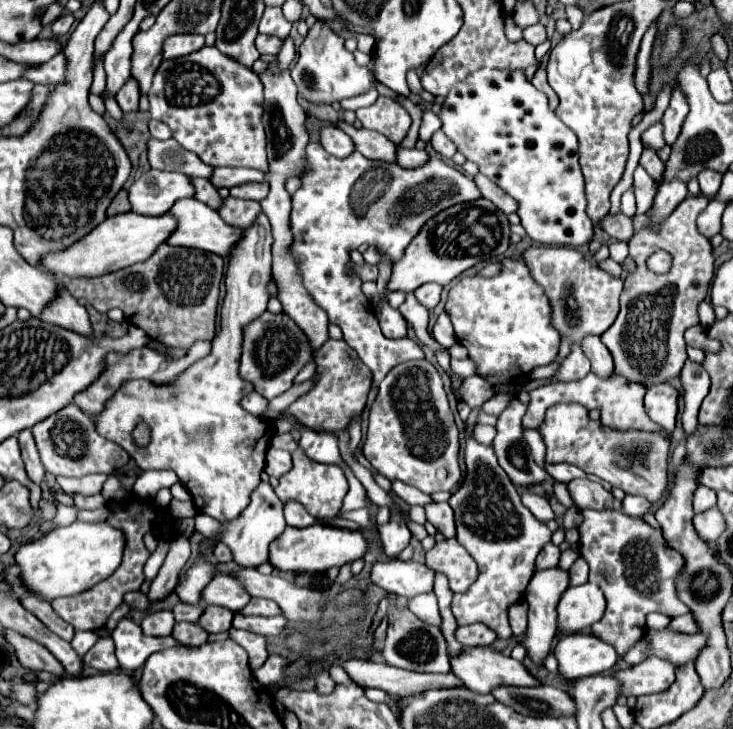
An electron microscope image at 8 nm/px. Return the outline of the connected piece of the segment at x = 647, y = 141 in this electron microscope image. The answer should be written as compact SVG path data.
M658 122L658 124L654 124L654 126L650 126L642 136L640 136L640 140L642 140L642 146L644 148L652 148L652 150L660 150L662 146L664 146L664 138L662 138L662 124Z

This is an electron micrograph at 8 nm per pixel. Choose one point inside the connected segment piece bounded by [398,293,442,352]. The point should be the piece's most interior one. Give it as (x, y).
(412, 310)

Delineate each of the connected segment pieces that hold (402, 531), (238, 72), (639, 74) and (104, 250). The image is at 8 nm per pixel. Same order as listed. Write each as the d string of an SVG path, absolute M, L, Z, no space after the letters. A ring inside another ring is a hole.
M392 512L392 520L384 526L380 526L378 532L380 532L380 540L384 544L388 558L398 558L398 554L408 546L410 538L412 538L404 520L396 512Z
M216 46L162 60L148 92L150 116L168 124L172 138L202 162L248 162L246 168L266 172L266 132L260 120L262 98L260 78L250 68L224 56Z
M654 20L648 26L648 32L644 34L644 40L640 44L640 52L636 56L636 72L634 72L634 84L636 90L640 92L640 96L646 96L650 92L650 76L652 76L652 48L656 42L656 34L658 34L658 22Z
M136 212L116 214L112 218L106 218L88 236L84 236L70 248L44 256L44 268L52 270L58 276L102 276L108 272L116 272L120 268L148 260L156 252L156 248L164 244L168 236L172 236L174 230L176 218L168 212L162 216L140 216Z

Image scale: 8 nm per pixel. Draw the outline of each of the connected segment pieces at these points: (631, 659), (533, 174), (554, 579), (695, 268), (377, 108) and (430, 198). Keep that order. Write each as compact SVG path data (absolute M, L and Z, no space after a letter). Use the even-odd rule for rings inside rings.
M646 630L642 640L638 640L622 660L626 660L630 666L640 664L650 656L658 656L662 660L668 660L676 666L686 664L688 660L696 660L696 654L700 648L704 648L706 636L702 634L682 634L682 632L670 632L664 630Z
M478 70L474 72L472 76L456 82L448 96L444 98L442 102L442 110L440 110L440 120L442 120L442 132L456 144L456 150L460 154L464 154L466 160L474 162L480 170L480 174L484 174L488 180L492 180L498 188L502 188L506 194L510 194L516 202L518 202L518 210L516 214L520 216L520 222L526 230L526 234L538 242L538 244L558 244L558 246L582 246L582 244L588 244L592 240L592 230L594 230L594 224L592 220L588 218L586 214L586 198L584 198L584 178L582 178L582 172L580 172L580 164L578 164L578 140L576 140L576 134L572 134L572 130L562 124L562 120L556 116L554 110L550 110L548 106L548 98L542 90L534 88L532 82L528 82L526 74L520 72L520 70Z
M548 568L548 570L540 570L532 576L528 588L526 588L526 602L530 606L528 610L528 628L526 628L526 636L522 638L522 646L526 650L526 656L536 664L536 666L544 666L546 656L552 650L552 642L556 638L556 604L562 596L562 592L568 588L568 572L556 568Z
M690 196L684 202L678 204L678 208L668 216L666 222L662 222L658 228L642 228L632 236L628 242L630 246L630 258L634 260L634 272L624 280L624 292L620 298L620 314L616 322L600 336L602 344L612 352L614 358L614 372L618 376L624 376L626 380L644 384L646 388L668 382L670 378L676 378L686 362L686 342L684 332L690 326L696 326L698 320L698 304L706 298L710 280L714 276L714 252L710 242L696 230L696 218L706 208L708 200L704 196ZM666 250L672 254L672 268L666 274L654 274L648 270L646 260L658 252Z
M378 96L372 106L356 110L356 116L364 128L384 134L394 144L400 144L410 128L410 114L406 108L394 98L386 96Z
M310 142L306 162L308 172L300 178L302 186L292 196L292 256L300 266L306 290L316 304L328 312L330 322L342 328L344 342L352 346L360 360L372 370L374 386L378 386L394 366L420 360L425 355L414 340L390 340L380 332L378 318L372 314L372 306L360 290L362 282L346 268L350 252L366 244L384 250L396 260L404 254L404 248L426 220L454 204L480 198L480 192L472 178L436 156L430 156L428 164L422 168L406 170L398 164L368 160L356 150L348 158L336 158L320 144Z

